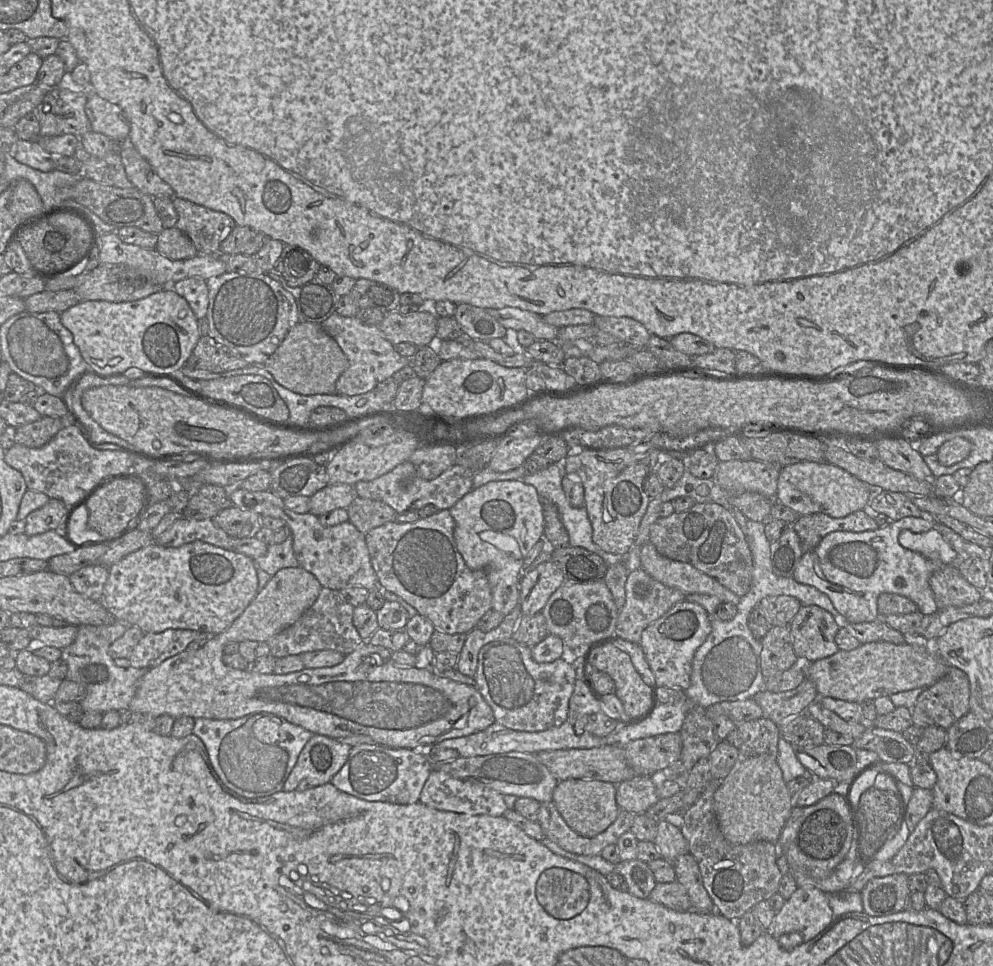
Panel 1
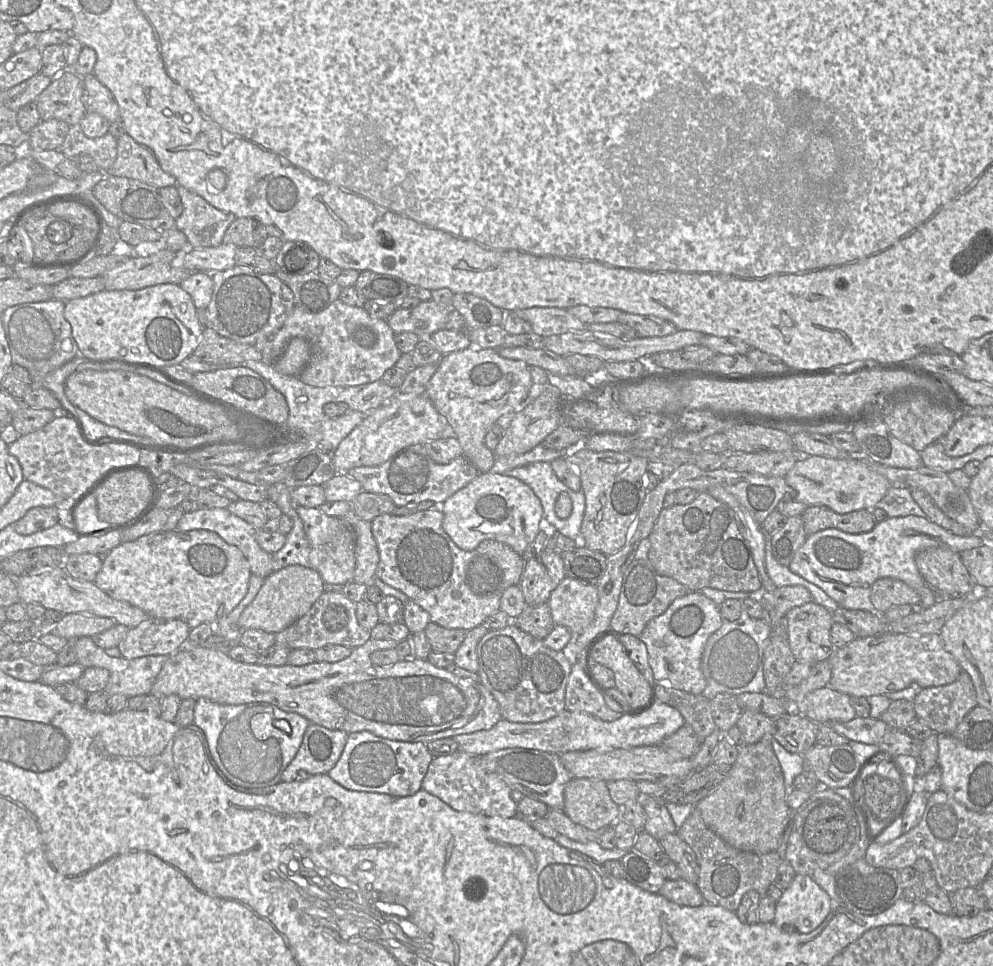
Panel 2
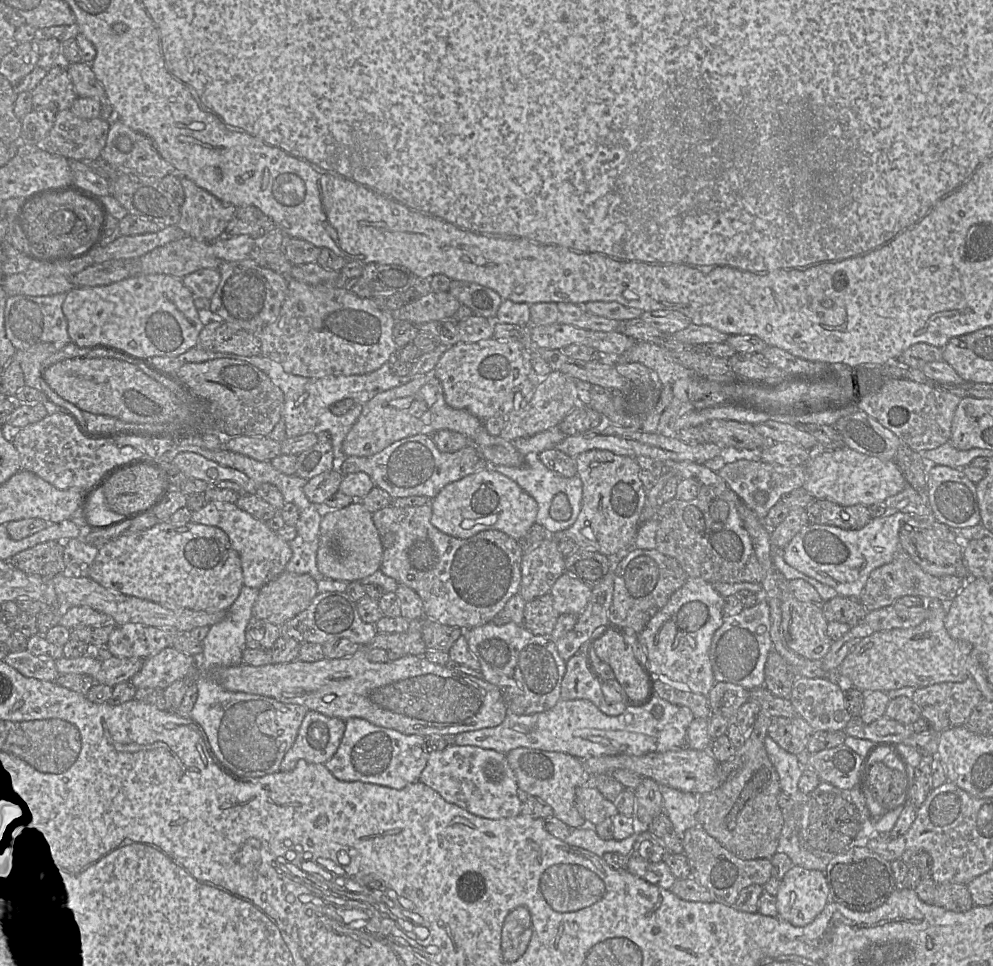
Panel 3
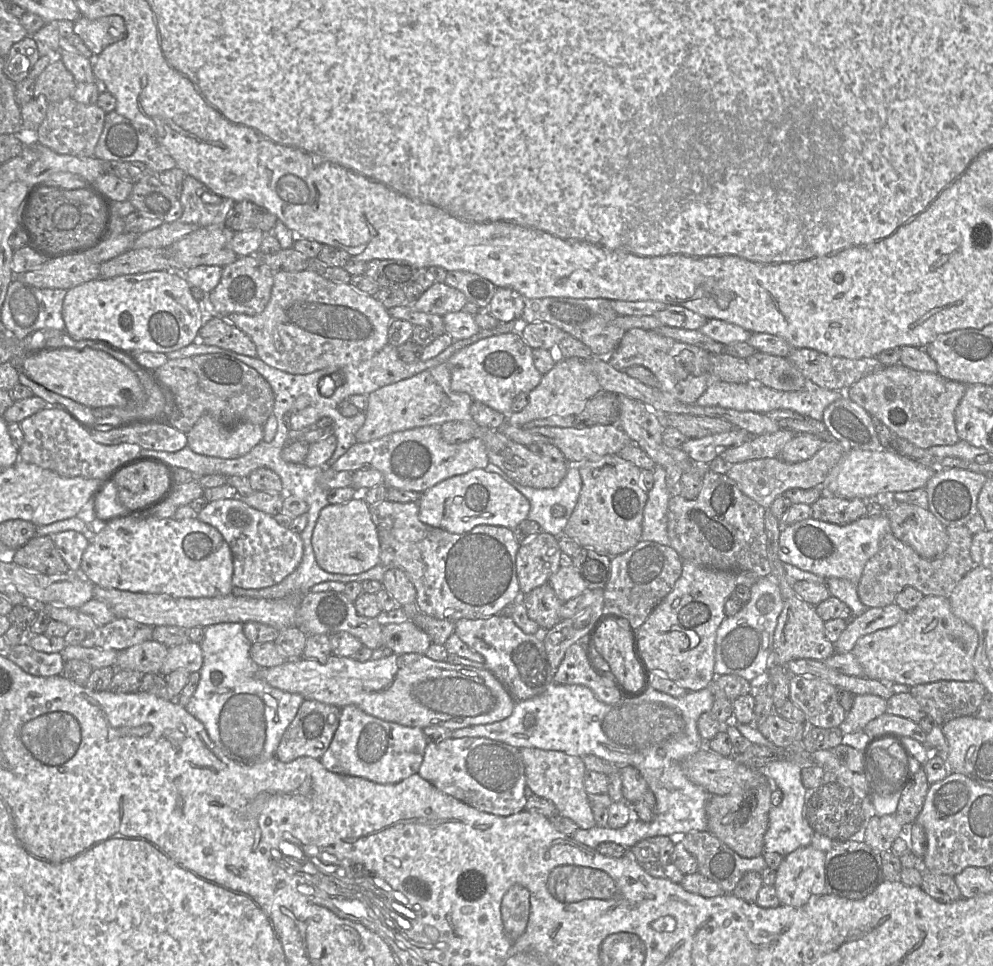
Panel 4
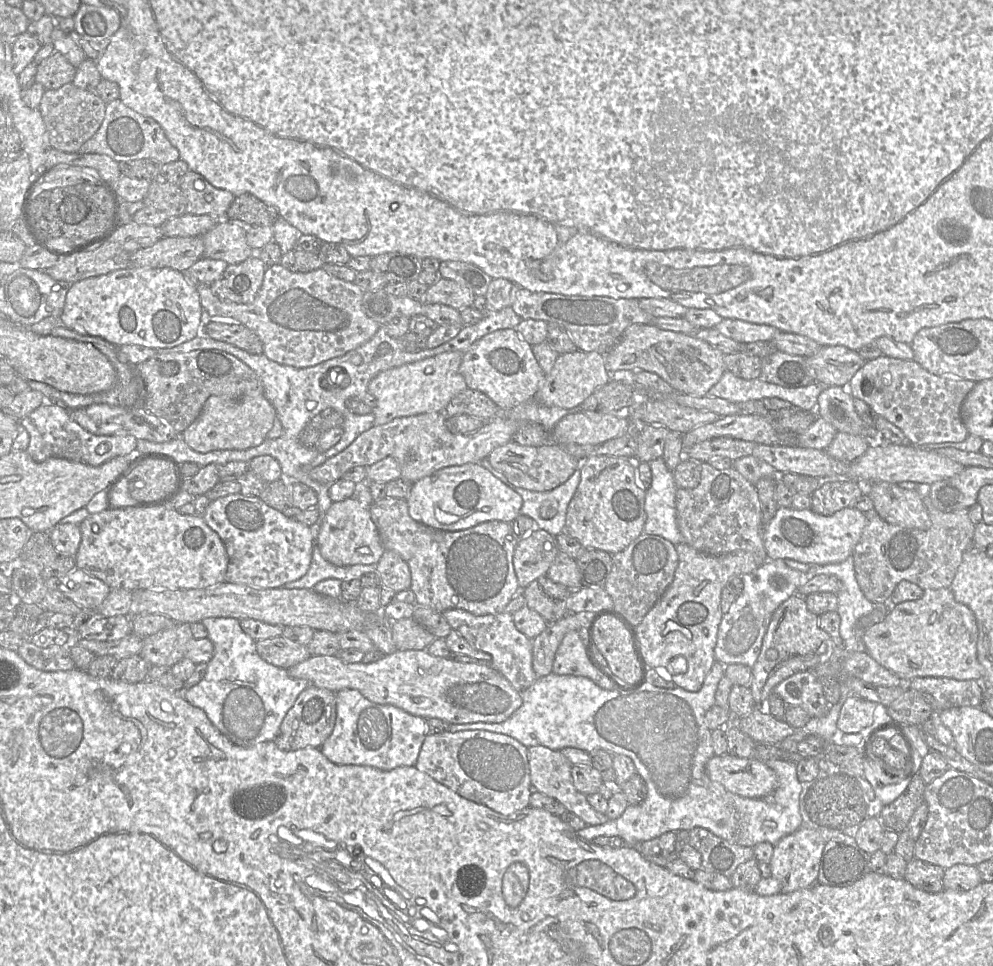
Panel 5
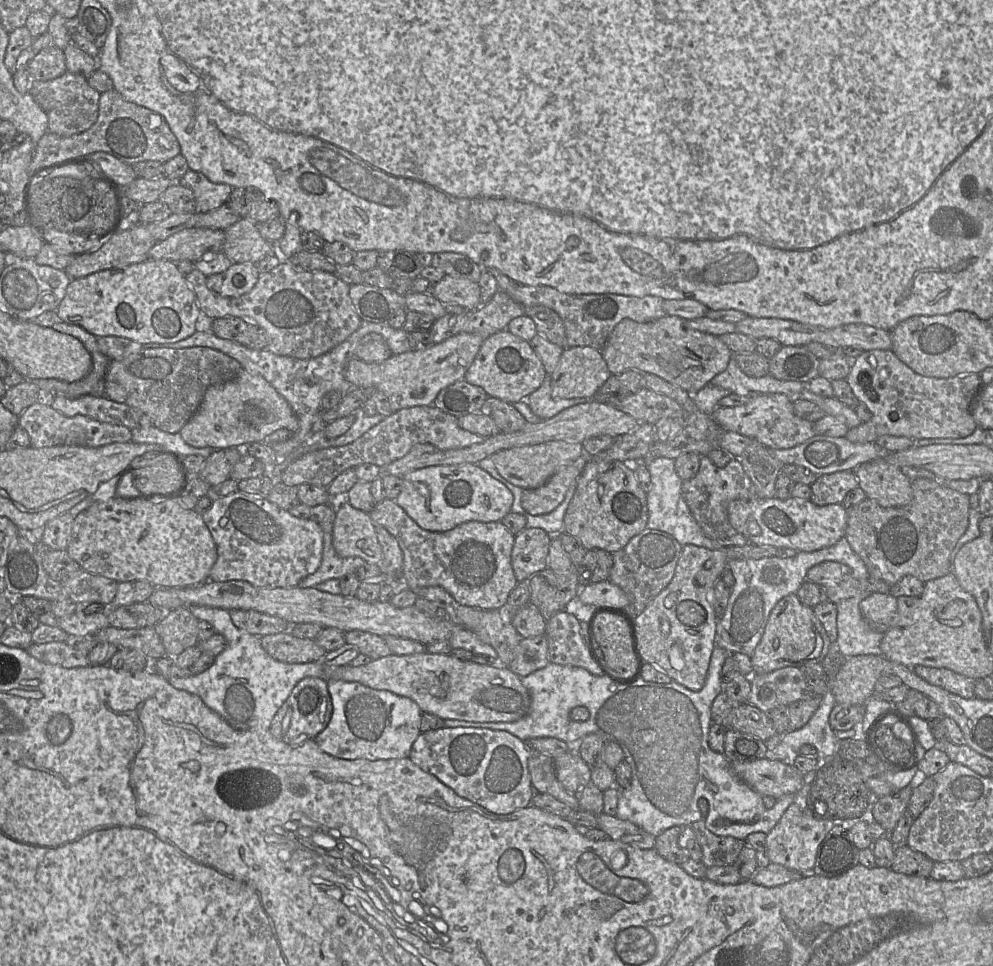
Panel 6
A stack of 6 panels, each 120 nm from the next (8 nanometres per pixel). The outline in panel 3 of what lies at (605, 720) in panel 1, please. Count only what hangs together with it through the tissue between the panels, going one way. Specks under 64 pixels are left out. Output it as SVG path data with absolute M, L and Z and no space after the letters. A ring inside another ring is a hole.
M576 653L566 661L566 671L561 682L562 700L588 700L609 716L619 716L626 705L624 702L609 702L601 689L600 681L588 671L584 656Z

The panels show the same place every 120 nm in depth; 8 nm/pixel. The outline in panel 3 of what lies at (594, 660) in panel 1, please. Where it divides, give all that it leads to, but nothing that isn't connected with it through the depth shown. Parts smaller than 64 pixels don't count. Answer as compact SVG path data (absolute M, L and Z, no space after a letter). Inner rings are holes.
M609 631L597 639L593 647L598 657L612 667L615 679L628 697L633 700L643 700L647 697L646 677L635 659L632 647L622 634Z

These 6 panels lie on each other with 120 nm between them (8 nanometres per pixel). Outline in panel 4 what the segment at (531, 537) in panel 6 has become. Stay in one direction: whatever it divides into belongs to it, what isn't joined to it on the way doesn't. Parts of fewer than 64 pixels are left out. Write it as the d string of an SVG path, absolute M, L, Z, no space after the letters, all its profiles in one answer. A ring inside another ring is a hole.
M542 531L520 545L516 570L521 596L548 583L566 561L558 538Z

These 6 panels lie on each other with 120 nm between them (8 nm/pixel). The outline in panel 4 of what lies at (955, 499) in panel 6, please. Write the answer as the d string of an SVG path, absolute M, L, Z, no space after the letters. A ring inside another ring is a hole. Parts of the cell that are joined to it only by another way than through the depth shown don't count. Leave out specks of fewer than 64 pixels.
M966 525L946 528L949 542L946 550L934 559L921 557L912 547L888 532L880 541L877 553L863 569L857 593L867 608L884 607L894 603L896 596L906 587L913 587L924 596L949 598L963 577L974 568L971 558L973 534Z

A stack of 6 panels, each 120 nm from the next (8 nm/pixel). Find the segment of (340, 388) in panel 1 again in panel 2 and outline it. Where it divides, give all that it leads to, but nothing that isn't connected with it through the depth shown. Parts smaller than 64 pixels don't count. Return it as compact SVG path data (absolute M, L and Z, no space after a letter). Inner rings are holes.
M340 299L335 300L326 309L317 313L294 307L282 327L264 343L261 351L262 361L274 364L294 337L303 337L310 344L311 358L300 373L299 379L305 384L315 387L358 386L375 382L382 378L386 370L395 366L402 355L395 344L395 333L385 319L375 318L363 307L347 305Z

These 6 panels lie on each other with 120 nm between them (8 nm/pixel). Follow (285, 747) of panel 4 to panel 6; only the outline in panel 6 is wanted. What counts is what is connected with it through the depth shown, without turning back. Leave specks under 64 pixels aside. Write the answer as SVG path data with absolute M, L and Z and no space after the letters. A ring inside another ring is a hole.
M306 677L292 690L290 696L275 715L270 732L287 743L304 742L314 739L331 721L333 702L328 688L328 681L318 677Z

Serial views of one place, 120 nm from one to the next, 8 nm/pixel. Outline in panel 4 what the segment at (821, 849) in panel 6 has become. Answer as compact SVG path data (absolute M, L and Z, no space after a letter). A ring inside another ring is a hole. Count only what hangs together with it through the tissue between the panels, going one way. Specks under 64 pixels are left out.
M858 840L832 844L832 848L825 853L824 871L826 894L849 900L867 897L885 880L881 852Z

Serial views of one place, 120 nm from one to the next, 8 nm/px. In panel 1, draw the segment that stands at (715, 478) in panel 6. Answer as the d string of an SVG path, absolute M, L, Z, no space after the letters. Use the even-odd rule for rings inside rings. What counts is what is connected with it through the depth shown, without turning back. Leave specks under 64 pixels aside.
M696 503L687 511L660 517L650 527L650 542L662 556L692 565L716 579L740 598L751 588L753 572L751 550L732 512L723 505Z

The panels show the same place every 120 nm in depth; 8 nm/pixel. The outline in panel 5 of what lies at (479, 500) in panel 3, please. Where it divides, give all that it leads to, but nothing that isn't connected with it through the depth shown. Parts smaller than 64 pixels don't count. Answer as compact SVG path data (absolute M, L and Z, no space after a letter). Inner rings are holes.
M480 463L442 468L411 485L406 499L411 518L445 531L460 531L489 520L510 522L519 516L523 499Z

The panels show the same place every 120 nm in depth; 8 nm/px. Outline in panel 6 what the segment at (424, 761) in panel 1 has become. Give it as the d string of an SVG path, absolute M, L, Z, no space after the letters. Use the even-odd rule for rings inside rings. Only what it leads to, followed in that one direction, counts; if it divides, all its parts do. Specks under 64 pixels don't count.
M328 681L333 714L328 726L315 741L320 749L340 759L381 760L407 758L421 733L423 712L410 698L386 690L375 690L358 682Z

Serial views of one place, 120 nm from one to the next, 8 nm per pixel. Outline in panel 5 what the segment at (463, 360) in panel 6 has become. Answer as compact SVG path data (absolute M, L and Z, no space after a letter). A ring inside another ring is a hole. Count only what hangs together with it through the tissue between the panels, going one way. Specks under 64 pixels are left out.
M444 352L380 372L368 384L368 393L377 400L372 411L375 417L374 426L386 424L399 417L429 412L443 413L448 403L468 388L459 372L462 358L463 352Z

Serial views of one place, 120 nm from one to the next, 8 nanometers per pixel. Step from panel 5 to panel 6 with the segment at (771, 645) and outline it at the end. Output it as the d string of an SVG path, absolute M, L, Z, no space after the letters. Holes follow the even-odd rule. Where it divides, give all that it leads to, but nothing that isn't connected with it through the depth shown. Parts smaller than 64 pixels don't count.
M790 594L782 598L769 615L763 636L751 656L753 673L765 674L784 667L821 664L830 643L813 609L802 604L796 594Z

